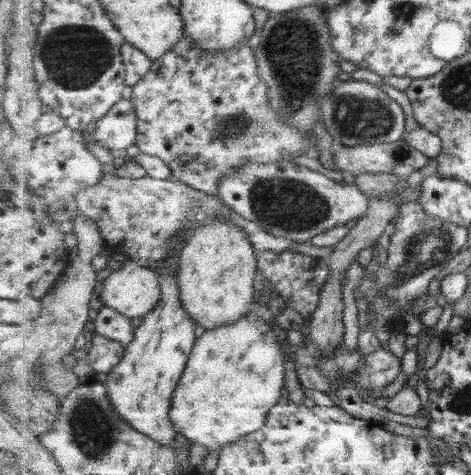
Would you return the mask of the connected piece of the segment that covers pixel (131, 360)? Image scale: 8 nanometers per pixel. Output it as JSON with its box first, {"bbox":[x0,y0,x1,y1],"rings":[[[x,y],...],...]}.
{"bbox":[104,233,199,443],"rings":[[[178,233],[171,237],[171,248],[167,258],[156,267],[161,283],[162,298],[155,310],[149,312],[136,329],[136,337],[126,346],[126,352],[119,365],[108,374],[104,383],[109,390],[109,399],[122,419],[133,426],[133,429],[148,435],[157,443],[171,443],[177,432],[170,418],[172,398],[184,369],[186,368],[192,349],[196,345],[197,327],[199,324],[193,316],[183,308],[181,301],[181,249],[185,247],[187,233]]]}

